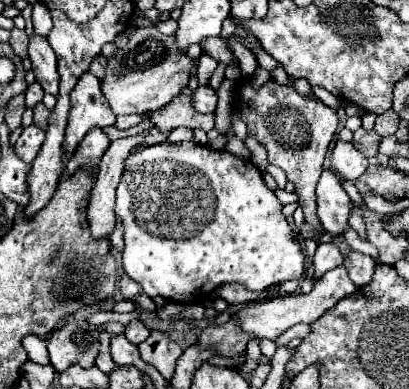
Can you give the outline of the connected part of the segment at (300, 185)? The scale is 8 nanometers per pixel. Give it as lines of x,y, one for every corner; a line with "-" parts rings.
244,79
244,85
242,81
236,83
232,105
246,121
248,133
268,149
268,161
284,169
288,179
296,185
294,193
298,195
298,205
304,211
304,221
312,227
312,231
320,233
322,225
316,217
314,189
322,171
326,149
338,129
336,111
326,107
322,101
314,97
302,97
292,87
280,85
276,81
268,81
260,91
254,91
248,79

